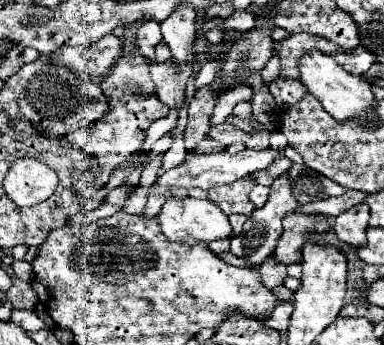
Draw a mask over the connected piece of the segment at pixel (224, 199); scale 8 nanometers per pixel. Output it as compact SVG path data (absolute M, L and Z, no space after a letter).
M245 177L237 183L229 183L229 185L217 185L207 193L207 199L217 203L221 207L221 211L225 211L225 215L233 215L233 213L243 213L243 215L251 215L253 213L253 203L249 201L249 191L255 183Z

